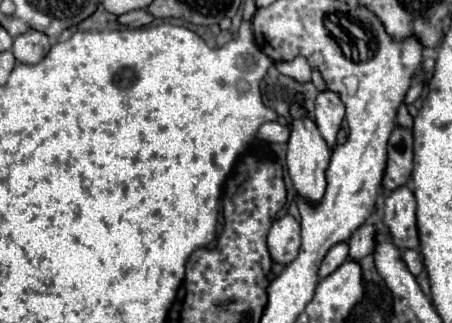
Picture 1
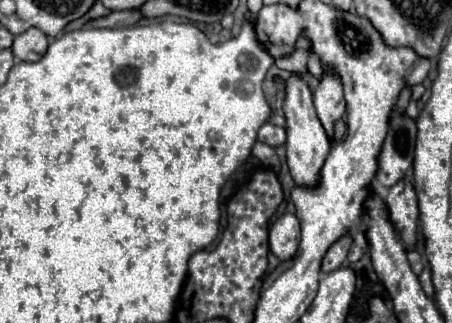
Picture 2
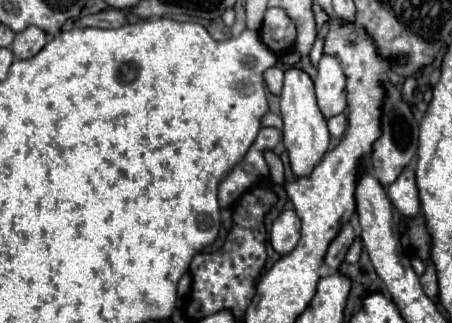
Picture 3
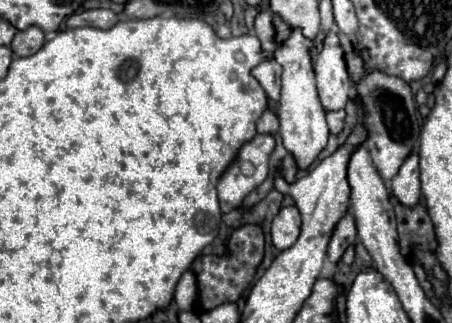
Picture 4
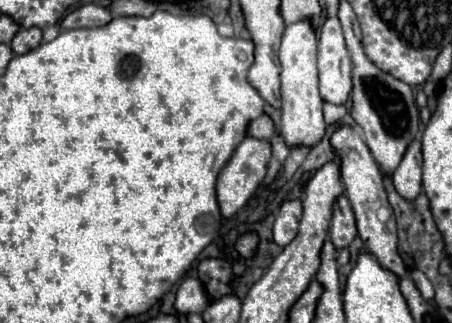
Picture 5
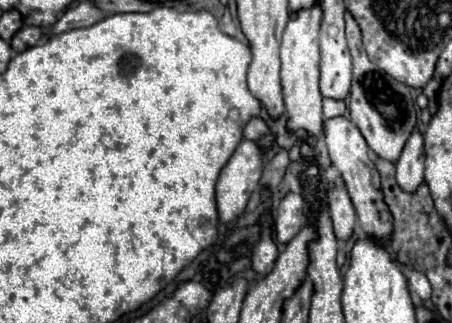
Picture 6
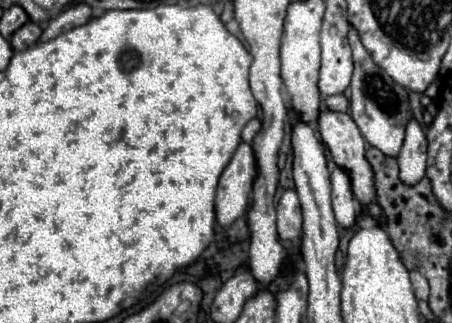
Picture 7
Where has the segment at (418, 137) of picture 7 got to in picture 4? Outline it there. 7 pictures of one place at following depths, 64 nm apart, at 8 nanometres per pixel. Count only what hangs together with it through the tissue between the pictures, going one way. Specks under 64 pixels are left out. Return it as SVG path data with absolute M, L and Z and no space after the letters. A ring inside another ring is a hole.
M410 154L408 160L400 166L398 174L392 178L392 194L400 200L400 204L412 208L418 204L422 192L420 192L420 170L418 170L418 154Z

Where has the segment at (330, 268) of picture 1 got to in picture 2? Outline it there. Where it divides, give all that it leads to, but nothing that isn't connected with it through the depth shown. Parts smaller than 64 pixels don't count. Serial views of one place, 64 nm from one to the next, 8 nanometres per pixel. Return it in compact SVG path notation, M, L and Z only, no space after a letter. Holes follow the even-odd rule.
M344 234L340 240L336 240L336 242L328 248L328 252L326 252L324 260L322 260L322 270L324 270L324 272L338 270L338 268L346 262L346 254L348 254L350 244L352 244L352 236L350 236L350 234Z

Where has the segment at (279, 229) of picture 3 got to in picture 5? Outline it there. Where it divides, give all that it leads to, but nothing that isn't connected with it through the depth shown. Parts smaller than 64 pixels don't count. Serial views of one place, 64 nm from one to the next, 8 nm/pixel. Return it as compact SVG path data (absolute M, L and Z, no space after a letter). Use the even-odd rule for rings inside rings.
M298 198L282 202L274 220L274 242L280 246L290 244L298 232L300 218L302 218L302 202Z

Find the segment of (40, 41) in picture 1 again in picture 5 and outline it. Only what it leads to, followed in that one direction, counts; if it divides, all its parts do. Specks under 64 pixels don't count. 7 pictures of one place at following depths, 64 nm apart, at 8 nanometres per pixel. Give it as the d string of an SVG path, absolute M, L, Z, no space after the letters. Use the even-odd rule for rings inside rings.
M20 28L18 34L12 38L12 50L14 54L26 54L34 50L42 40L42 30L40 28Z

